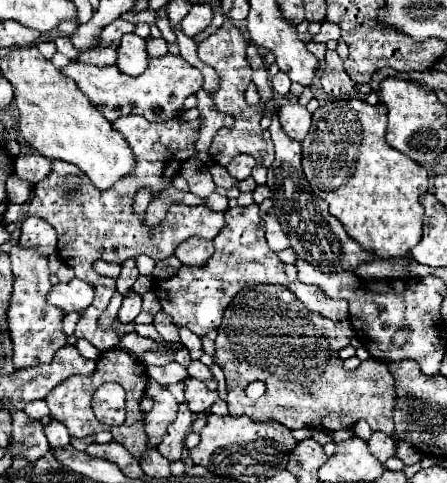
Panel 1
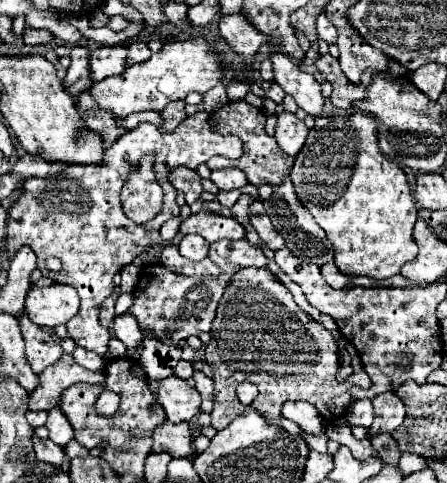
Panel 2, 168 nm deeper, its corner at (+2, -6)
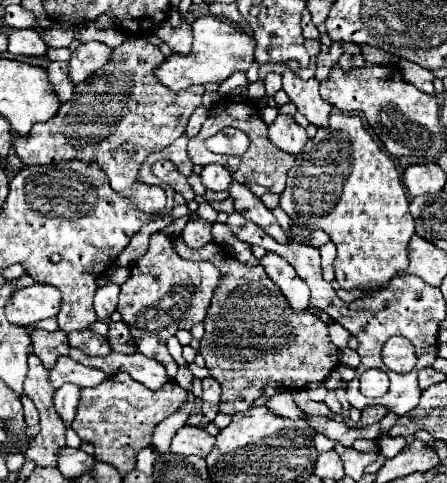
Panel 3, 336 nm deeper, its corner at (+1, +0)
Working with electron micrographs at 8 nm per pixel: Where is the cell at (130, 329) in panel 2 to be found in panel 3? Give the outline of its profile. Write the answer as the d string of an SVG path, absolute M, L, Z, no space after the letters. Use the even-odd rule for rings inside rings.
M123 321L109 323L109 335L107 335L107 341L109 341L109 345L113 347L113 351L125 353L125 355L137 353L135 339L131 337L131 331L127 329L127 323L123 323Z

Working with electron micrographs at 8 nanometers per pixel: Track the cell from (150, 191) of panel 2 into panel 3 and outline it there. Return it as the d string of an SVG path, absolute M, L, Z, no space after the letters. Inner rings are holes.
M129 35L97 75L93 73L87 81L77 83L75 97L63 103L51 121L35 125L29 137L17 137L13 141L21 163L49 165L71 159L97 161L107 173L111 187L121 197L147 215L161 215L167 203L165 191L141 183L137 179L139 169L147 155L171 145L185 131L189 117L195 107L201 105L201 95L205 93L205 87L191 87L177 93L163 89L153 75L155 65L159 65L163 57L159 47L151 45L143 35Z

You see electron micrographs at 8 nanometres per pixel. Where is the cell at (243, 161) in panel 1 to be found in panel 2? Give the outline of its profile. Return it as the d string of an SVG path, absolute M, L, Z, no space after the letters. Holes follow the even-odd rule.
M228 167L228 169L214 169L210 173L210 181L220 189L220 191L232 191L232 189L240 189L244 187L248 181L246 181L246 175L236 169L236 167Z

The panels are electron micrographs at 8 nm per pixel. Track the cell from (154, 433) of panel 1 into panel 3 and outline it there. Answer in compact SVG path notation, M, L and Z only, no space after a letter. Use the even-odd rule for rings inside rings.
M183 425L183 427L173 435L173 441L171 441L171 453L207 457L207 453L211 451L213 443L215 443L215 437L207 435L201 427Z

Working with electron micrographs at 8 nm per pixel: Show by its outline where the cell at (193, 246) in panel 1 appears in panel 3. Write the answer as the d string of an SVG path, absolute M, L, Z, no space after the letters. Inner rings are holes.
M195 219L195 221L189 221L181 233L183 241L187 243L187 247L191 249L201 249L203 245L211 243L213 237L211 237L211 223L205 221L205 219Z

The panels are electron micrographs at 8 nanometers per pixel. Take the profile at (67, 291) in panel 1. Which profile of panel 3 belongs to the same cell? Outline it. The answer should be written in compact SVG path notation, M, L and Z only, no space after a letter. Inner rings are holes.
M35 283L13 293L7 303L7 319L19 325L31 325L41 319L57 317L61 309L61 291L53 285Z

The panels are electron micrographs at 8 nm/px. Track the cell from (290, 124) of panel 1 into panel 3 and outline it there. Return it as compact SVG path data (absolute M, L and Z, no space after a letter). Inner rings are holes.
M279 115L273 125L269 125L269 139L283 151L297 155L307 143L305 129L289 115Z

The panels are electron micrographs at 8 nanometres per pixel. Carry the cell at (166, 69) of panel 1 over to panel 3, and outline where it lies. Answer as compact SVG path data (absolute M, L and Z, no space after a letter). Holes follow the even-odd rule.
M213 15L199 17L191 25L193 29L193 47L189 55L171 53L165 57L161 65L155 67L155 77L159 83L169 87L171 91L181 91L191 85L205 85L205 83L221 83L235 71L247 71L253 63L253 49L255 41L249 33L241 31L239 27L231 25L229 21L221 21Z

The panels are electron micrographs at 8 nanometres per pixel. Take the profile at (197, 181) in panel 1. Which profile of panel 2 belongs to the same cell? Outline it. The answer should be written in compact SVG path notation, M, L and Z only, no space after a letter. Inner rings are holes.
M174 167L168 175L170 183L176 187L176 191L182 191L186 195L186 203L194 203L200 193L202 193L202 185L200 185L200 177L196 171L188 169L188 167Z

